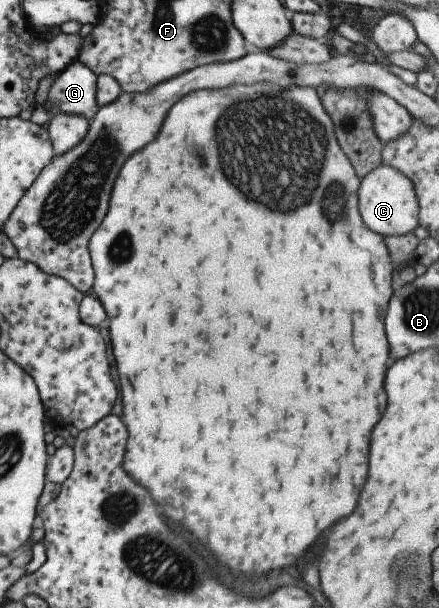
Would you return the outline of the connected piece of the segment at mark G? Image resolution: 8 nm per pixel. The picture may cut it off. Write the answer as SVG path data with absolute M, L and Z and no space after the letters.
M74 60L56 75L42 107L50 109L50 116L83 116L89 123L99 109L95 99L96 81L92 70Z

